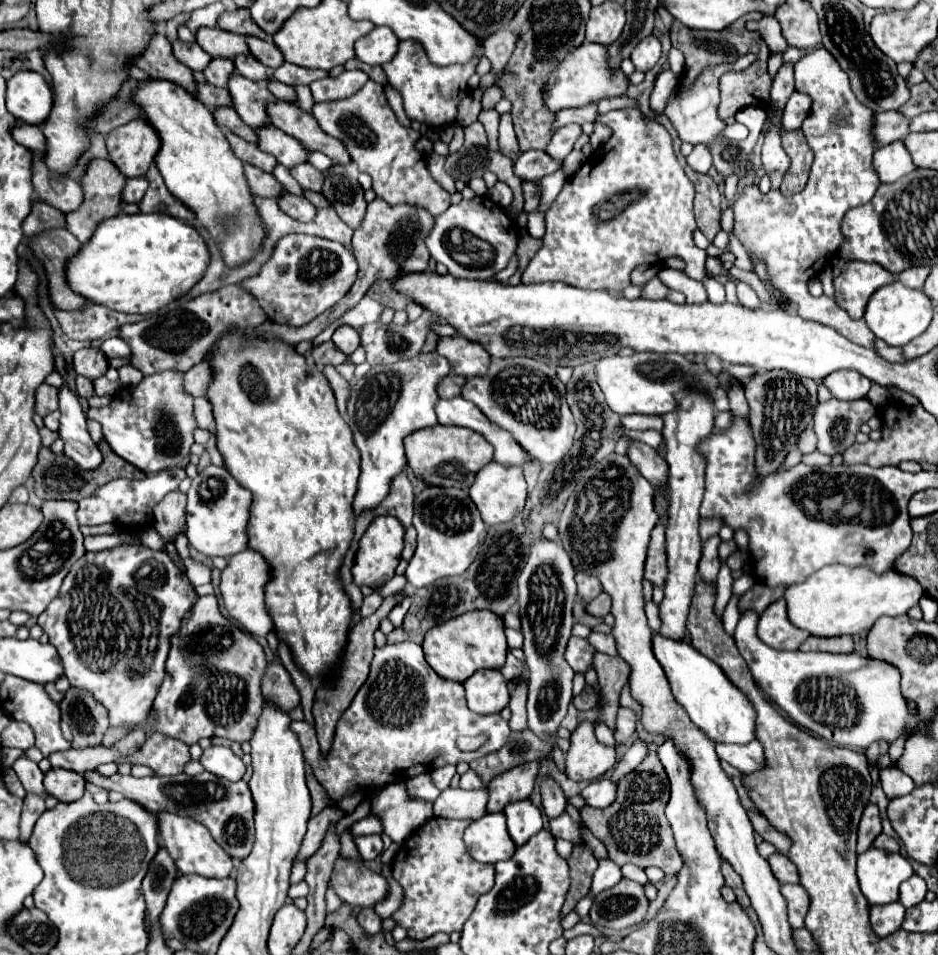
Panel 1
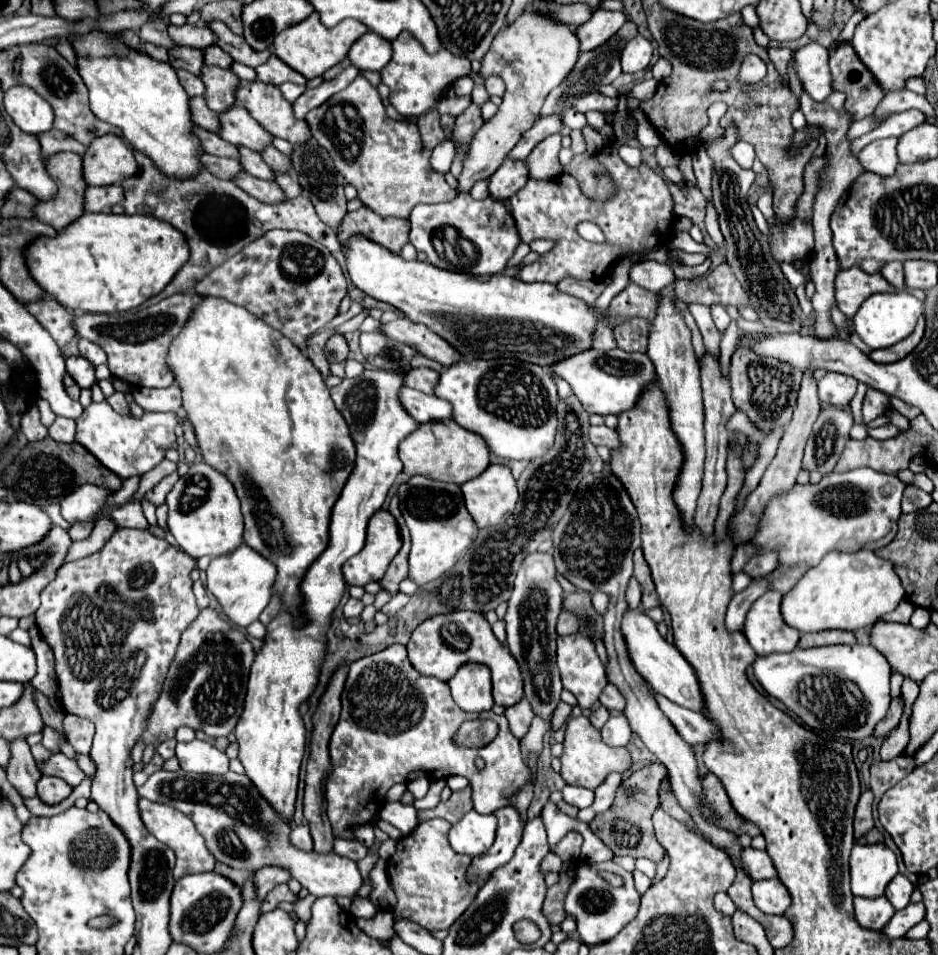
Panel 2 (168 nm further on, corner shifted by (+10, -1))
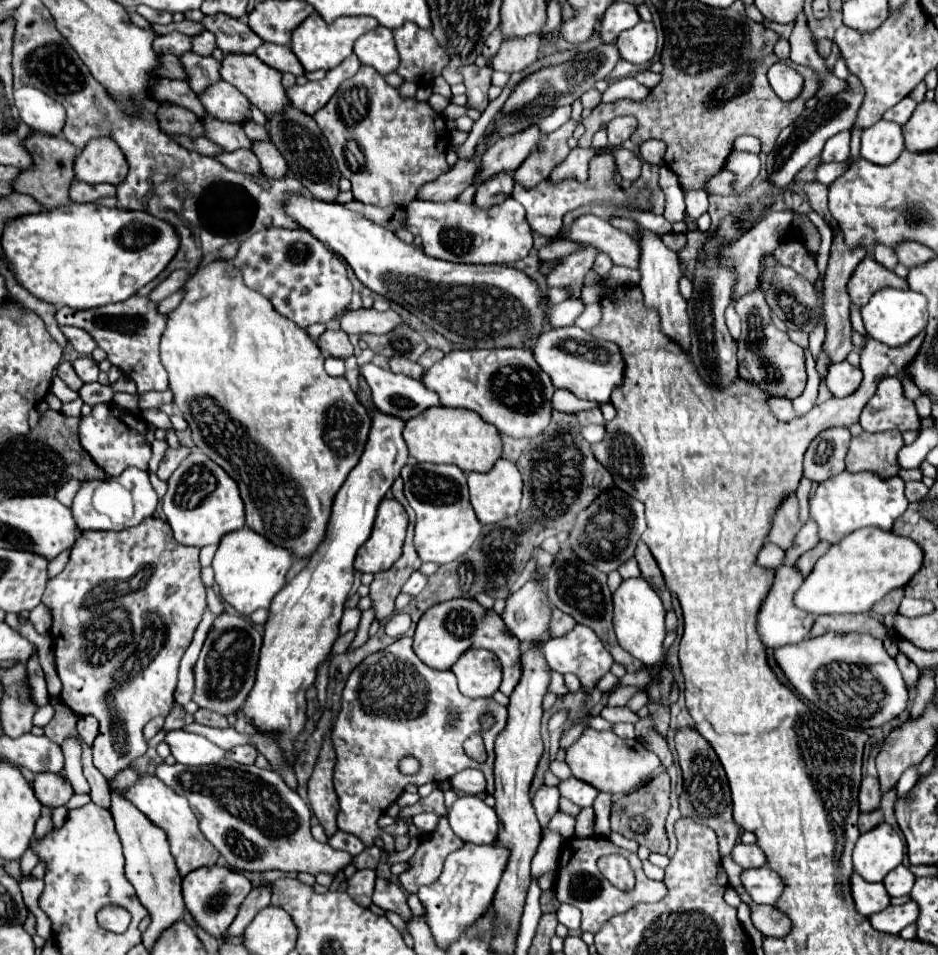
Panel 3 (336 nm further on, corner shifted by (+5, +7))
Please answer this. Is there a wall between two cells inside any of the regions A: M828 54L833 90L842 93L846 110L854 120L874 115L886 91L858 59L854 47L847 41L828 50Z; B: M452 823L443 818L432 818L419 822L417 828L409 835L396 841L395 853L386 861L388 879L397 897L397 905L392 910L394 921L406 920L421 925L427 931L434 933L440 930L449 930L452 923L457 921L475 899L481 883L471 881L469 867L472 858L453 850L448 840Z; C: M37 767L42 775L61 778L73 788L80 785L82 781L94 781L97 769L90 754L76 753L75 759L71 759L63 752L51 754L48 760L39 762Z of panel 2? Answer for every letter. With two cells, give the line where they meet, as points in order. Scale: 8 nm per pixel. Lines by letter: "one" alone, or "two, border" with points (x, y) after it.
A: one
B: one
C: two, border (74, 759), (76, 764), (87, 774), (94, 774)

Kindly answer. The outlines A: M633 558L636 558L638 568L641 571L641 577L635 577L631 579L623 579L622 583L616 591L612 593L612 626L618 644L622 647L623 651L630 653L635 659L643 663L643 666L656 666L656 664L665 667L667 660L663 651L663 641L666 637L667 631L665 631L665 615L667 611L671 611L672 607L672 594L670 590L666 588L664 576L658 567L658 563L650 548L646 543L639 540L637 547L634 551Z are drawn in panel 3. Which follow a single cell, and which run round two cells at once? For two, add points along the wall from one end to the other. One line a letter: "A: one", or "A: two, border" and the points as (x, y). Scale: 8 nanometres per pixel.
A: two, border (640, 577), (644, 578), (656, 592), (666, 611)

